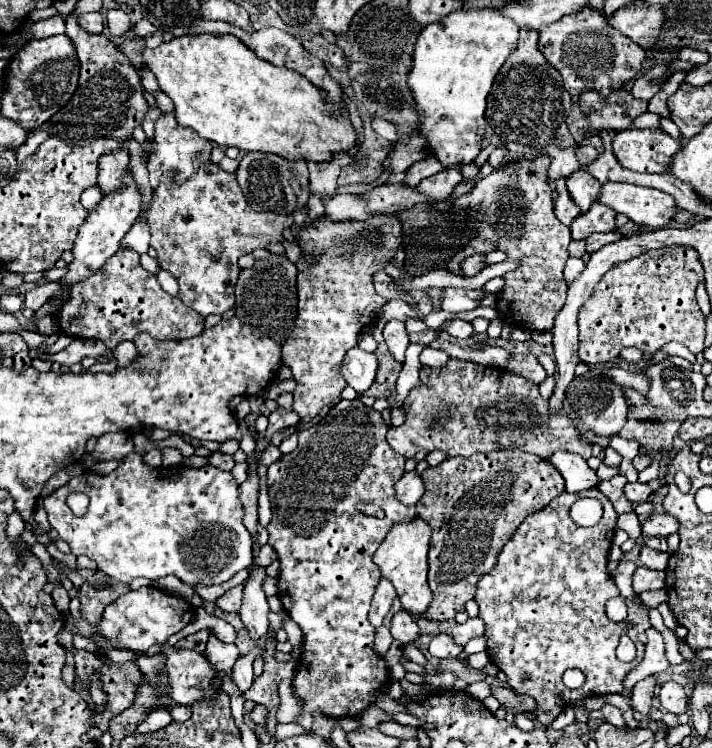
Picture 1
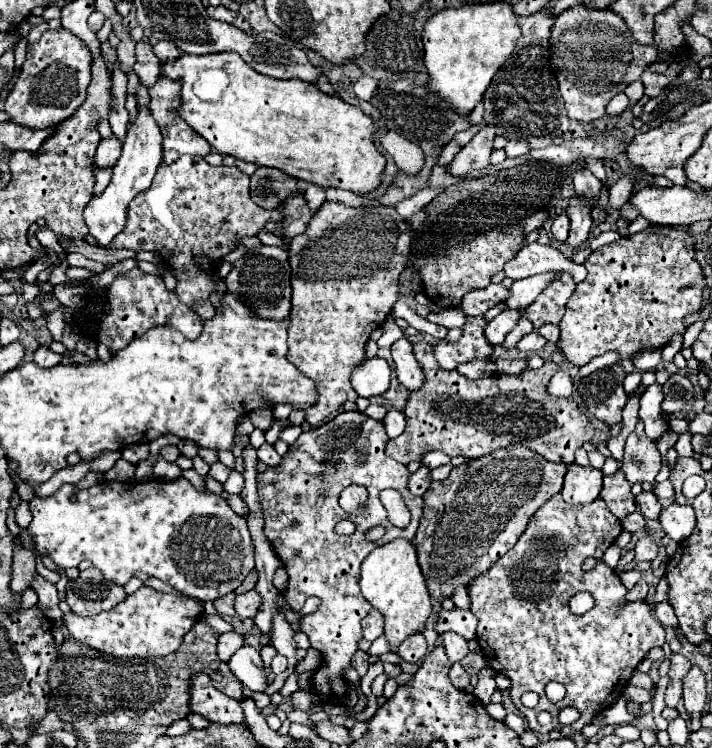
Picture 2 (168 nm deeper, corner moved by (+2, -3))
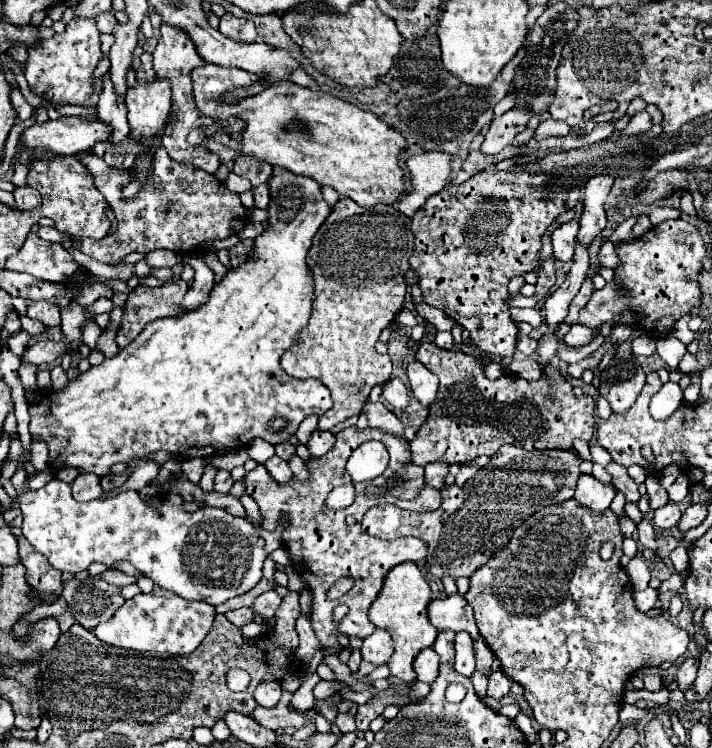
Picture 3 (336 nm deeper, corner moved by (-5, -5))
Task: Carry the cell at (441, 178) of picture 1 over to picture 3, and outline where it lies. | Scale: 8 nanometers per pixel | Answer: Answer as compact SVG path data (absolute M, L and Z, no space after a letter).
M519 106L519 108L511 108L503 116L493 118L489 124L489 130L485 134L485 142L483 142L481 150L485 154L501 152L505 146L509 146L515 140L515 136L519 132L523 132L527 128L527 122L531 116L533 116L531 110L527 110L525 106Z

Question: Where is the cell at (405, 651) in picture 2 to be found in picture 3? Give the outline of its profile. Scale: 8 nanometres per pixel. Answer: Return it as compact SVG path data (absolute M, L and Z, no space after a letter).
M425 648L423 654L419 654L415 658L413 668L417 672L417 680L433 684L435 678L437 678L437 674L439 674L439 656L435 654L433 648Z

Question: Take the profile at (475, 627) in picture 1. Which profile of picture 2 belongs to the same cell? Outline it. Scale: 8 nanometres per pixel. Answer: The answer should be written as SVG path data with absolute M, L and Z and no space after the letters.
M442 610L438 620L436 620L436 630L438 634L446 634L446 632L456 632L458 636L472 640L476 638L476 626L478 620L474 618L474 614L470 610Z

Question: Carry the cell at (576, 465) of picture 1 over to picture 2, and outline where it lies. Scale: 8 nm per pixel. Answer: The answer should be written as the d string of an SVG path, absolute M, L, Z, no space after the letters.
M570 464L564 476L564 488L560 494L568 504L586 504L598 498L600 488L602 488L600 470Z

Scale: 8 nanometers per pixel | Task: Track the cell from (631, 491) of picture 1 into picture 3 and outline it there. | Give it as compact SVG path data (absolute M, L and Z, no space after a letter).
M669 502L667 506L655 510L653 524L655 524L657 528L665 530L665 528L673 528L673 526L677 526L679 518L681 518L681 510L679 510L679 506L677 506L675 502Z

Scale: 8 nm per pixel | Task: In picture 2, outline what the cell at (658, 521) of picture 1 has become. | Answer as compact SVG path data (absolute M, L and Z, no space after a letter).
M674 502L660 512L658 522L660 522L660 526L668 538L672 538L674 542L682 542L684 538L688 538L692 534L694 526L696 526L694 508L692 506L680 506Z

